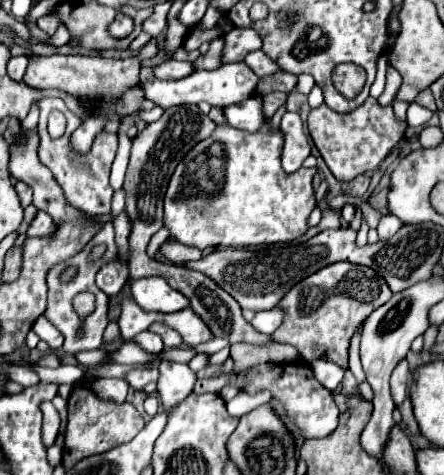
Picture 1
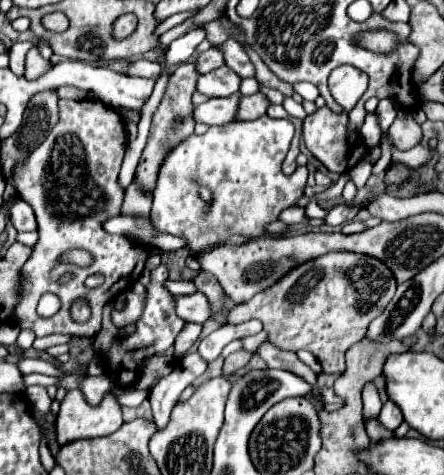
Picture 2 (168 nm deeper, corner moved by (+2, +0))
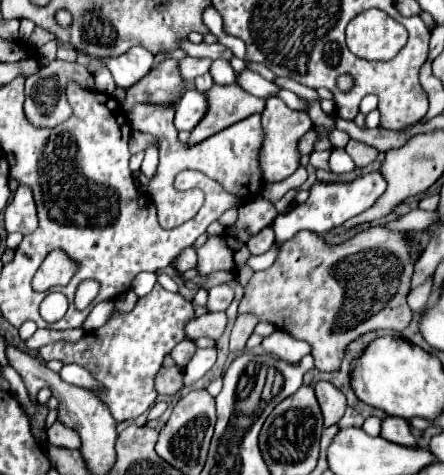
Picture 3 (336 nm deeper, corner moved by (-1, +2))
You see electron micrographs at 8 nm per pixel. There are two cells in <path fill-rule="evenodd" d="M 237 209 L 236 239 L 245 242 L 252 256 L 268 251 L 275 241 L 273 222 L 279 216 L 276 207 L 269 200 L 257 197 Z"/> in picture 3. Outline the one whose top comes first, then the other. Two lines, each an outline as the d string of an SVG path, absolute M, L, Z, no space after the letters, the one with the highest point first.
M258 197L245 204L240 204L237 209L238 218L234 225L237 228L236 239L243 242L248 242L248 239L263 227L273 224L279 216L276 207L269 200Z
M273 224L268 225L267 227L263 227L258 233L255 233L248 242L245 242L246 246L250 251L250 254L253 255L261 255L270 249L272 244L275 241L275 231Z

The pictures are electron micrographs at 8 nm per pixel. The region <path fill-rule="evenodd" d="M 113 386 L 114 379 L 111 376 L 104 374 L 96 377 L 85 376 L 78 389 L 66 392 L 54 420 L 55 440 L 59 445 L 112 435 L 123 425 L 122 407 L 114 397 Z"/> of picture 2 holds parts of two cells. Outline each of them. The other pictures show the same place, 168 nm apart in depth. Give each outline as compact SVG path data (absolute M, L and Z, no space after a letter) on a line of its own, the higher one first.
M98 375L98 376L85 376L81 385L78 387L78 391L82 391L85 400L87 400L88 405L93 407L98 406L105 396L105 393L112 391L114 386L114 379L108 375Z
M78 389L69 390L66 392L60 405L56 420L54 420L54 426L56 430L55 440L61 446L72 443L72 441L96 439L97 437L112 435L124 422L122 407L117 403L112 391L105 393L101 403L93 407L92 405L88 405L82 391L78 391Z

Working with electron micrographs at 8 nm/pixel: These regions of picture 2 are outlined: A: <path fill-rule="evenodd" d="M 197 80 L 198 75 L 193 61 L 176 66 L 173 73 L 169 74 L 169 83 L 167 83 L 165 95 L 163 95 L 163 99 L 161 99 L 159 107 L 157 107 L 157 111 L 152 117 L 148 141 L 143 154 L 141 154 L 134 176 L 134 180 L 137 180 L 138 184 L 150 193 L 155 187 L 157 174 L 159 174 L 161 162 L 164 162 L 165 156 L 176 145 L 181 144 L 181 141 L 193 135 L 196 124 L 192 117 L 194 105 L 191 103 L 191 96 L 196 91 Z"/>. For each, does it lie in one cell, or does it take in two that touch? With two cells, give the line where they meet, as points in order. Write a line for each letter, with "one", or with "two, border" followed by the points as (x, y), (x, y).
A: one

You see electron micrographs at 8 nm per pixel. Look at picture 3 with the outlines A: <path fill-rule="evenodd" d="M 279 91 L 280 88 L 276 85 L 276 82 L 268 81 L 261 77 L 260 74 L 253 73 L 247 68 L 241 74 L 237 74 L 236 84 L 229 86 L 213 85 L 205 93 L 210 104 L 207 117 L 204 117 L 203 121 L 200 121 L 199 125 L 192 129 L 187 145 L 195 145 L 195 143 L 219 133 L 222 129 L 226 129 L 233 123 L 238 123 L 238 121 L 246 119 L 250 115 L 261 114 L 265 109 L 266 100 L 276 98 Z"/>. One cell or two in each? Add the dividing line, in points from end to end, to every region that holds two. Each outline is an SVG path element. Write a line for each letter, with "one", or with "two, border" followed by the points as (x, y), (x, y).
A: two, border (236, 84), (238, 83), (245, 90), (265, 100)

